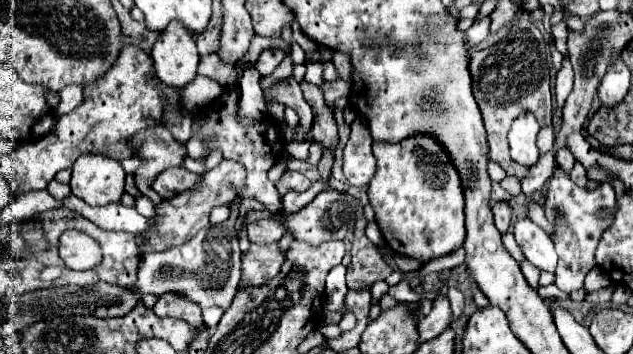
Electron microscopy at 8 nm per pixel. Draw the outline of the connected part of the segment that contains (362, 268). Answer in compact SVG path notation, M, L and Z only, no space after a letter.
M364 226L354 230L354 244L352 244L352 264L346 272L348 290L370 288L378 280L386 280L392 274L390 264L382 258L380 250L364 236Z

